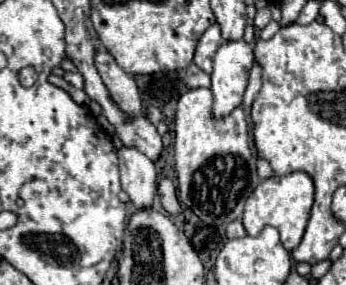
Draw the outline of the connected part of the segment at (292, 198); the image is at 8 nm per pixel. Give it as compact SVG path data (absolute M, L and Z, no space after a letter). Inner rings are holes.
M293 172L287 176L271 176L261 180L245 202L243 226L247 234L257 236L263 230L263 226L275 226L281 234L283 246L291 252L303 238L303 230L307 226L307 218L313 206L313 194L315 194L315 186L311 178L303 172Z

